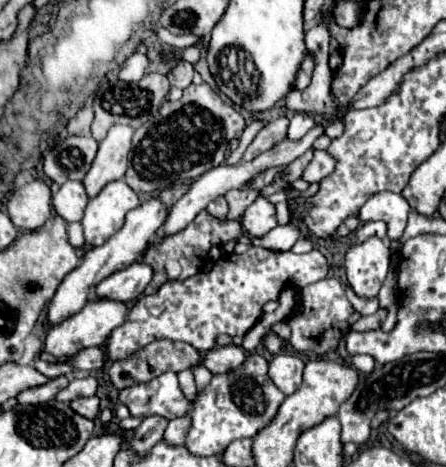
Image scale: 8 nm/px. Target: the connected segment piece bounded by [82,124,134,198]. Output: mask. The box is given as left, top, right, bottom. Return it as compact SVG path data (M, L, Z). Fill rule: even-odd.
M118 124L118 126L112 126L108 136L98 144L98 154L92 162L92 168L82 180L88 192L88 198L96 198L108 182L120 180L124 176L132 134L134 130L130 126Z

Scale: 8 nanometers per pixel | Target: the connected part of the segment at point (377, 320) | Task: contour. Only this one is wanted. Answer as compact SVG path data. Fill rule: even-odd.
M378 308L378 312L376 314L372 314L372 316L362 316L354 326L352 326L352 330L358 330L358 332L368 332L368 330L378 330L380 328L380 324L382 324L382 320L386 318L386 310L384 308Z

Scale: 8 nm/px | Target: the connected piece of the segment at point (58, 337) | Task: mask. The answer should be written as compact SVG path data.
M88 300L86 306L78 314L70 316L62 324L52 326L48 330L46 340L44 340L44 352L60 358L60 356L74 356L82 348L102 346L106 342L106 338L110 336L110 332L126 320L126 314L128 314L128 308L126 308L124 302L114 302L114 300Z

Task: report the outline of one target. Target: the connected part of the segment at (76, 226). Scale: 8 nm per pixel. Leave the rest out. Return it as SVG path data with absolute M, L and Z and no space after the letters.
M72 222L68 226L68 236L70 236L70 244L74 248L82 248L84 246L84 234L82 234L82 224L80 222Z

